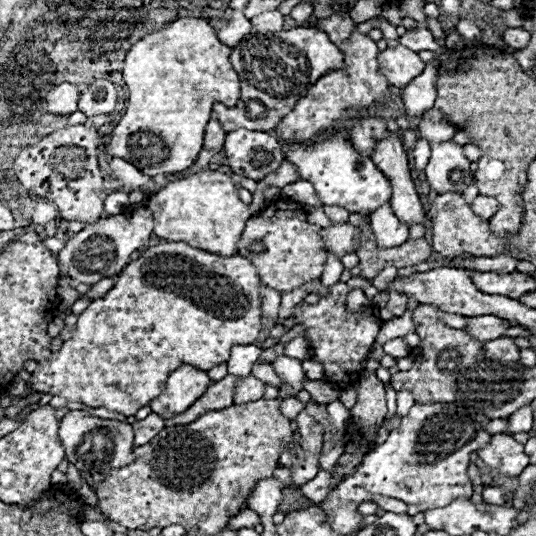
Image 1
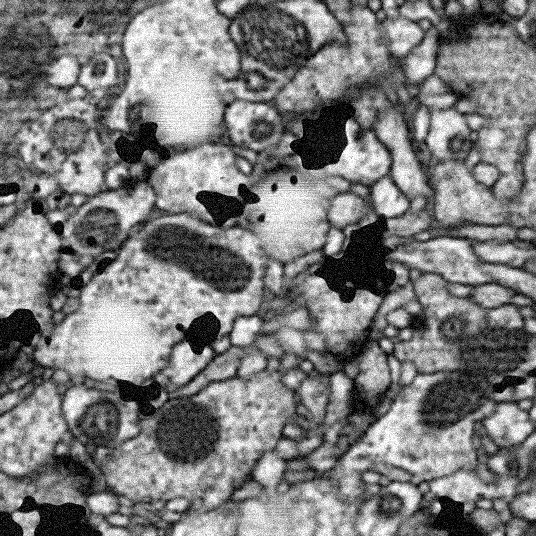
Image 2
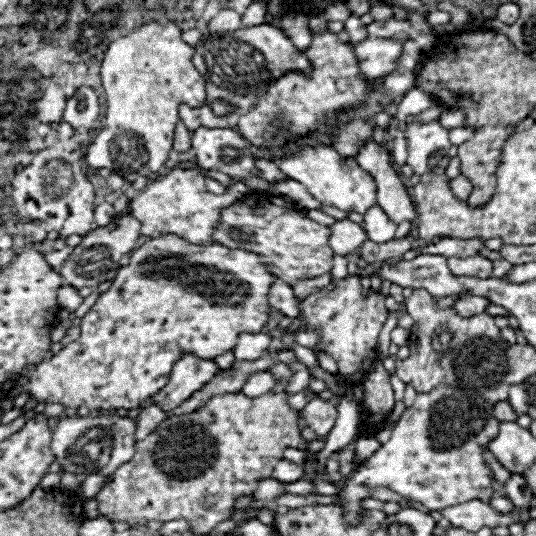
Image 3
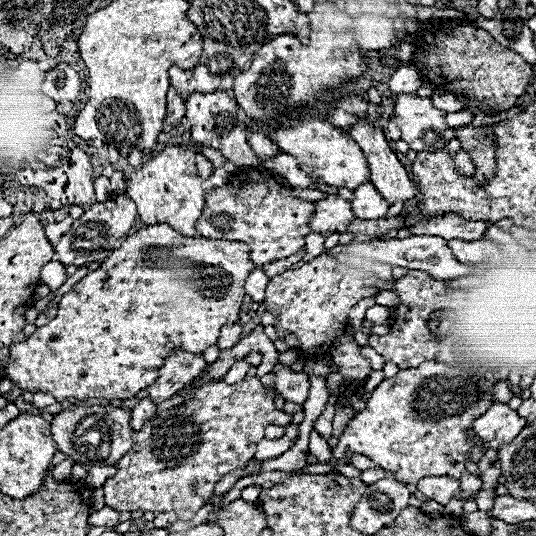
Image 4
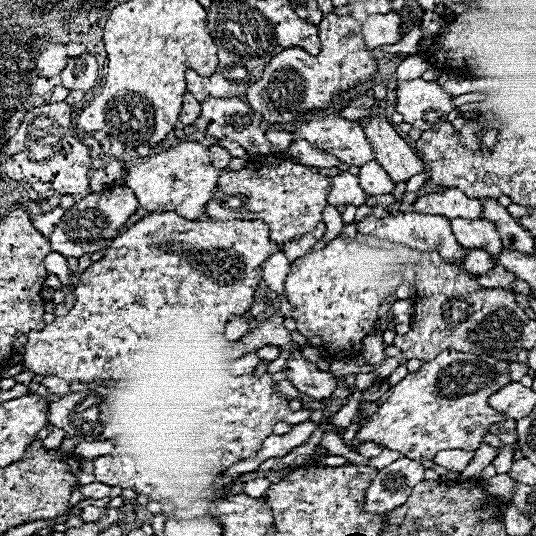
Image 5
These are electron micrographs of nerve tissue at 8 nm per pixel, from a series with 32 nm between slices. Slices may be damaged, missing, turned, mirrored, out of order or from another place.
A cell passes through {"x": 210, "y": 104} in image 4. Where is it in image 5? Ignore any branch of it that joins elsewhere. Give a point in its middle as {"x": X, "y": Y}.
{"x": 231, "y": 118}

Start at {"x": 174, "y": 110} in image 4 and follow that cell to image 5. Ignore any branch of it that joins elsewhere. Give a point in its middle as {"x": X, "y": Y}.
{"x": 190, "y": 110}

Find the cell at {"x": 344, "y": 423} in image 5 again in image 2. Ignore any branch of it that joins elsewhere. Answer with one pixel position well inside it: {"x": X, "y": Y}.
{"x": 326, "y": 457}

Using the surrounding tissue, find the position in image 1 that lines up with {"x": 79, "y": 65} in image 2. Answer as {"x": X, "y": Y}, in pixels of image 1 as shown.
{"x": 79, "y": 92}

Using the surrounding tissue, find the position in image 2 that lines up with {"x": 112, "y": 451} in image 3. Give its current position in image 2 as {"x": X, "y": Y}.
{"x": 119, "y": 426}

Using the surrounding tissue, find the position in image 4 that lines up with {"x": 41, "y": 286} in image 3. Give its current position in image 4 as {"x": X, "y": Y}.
{"x": 29, "y": 260}

